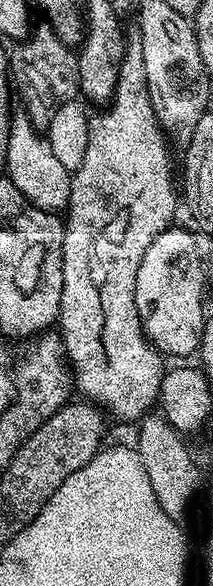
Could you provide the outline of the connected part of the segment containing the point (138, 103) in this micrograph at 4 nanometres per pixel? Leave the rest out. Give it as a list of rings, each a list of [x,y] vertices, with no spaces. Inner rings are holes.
[[[132,43],[125,48],[124,58],[120,61],[120,70],[118,71],[118,87],[114,91],[110,104],[101,113],[104,114],[97,121],[95,118],[88,127],[86,159],[82,159],[82,167],[78,167],[72,173],[72,186],[70,187],[70,199],[66,210],[64,242],[62,243],[62,255],[64,256],[62,279],[64,282],[62,283],[62,303],[60,304],[58,329],[64,342],[64,355],[68,359],[74,378],[75,392],[83,395],[91,404],[99,405],[111,416],[113,413],[118,420],[136,423],[159,402],[162,379],[166,372],[166,361],[145,337],[144,329],[140,325],[138,307],[135,305],[135,279],[138,276],[139,264],[142,263],[142,257],[146,254],[146,249],[150,243],[173,224],[174,219],[172,219],[172,216],[176,213],[176,197],[178,201],[178,181],[177,178],[176,181],[172,178],[172,153],[168,150],[170,141],[164,132],[164,128],[160,126],[160,121],[156,118],[156,112],[152,106],[150,91],[146,85],[146,67],[144,66],[139,44]]]

